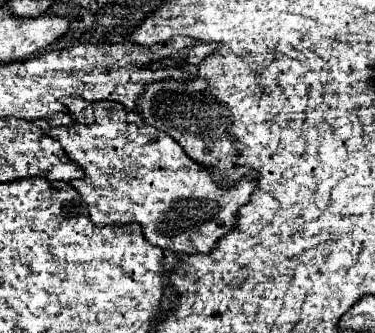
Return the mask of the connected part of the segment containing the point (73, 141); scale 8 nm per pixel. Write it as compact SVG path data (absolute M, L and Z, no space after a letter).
M74 95L62 97L62 103L68 109L74 125L54 127L50 129L50 137L60 141L68 159L80 165L80 169L84 171L84 177L72 181L70 185L88 205L88 213L96 225L138 223L142 227L144 239L148 239L152 245L186 255L210 253L218 237L226 235L232 229L236 221L236 209L246 205L246 201L252 195L256 181L254 177L244 177L234 189L218 189L218 185L214 185L214 177L206 173L206 169L190 161L190 157L186 157L182 147L170 135L154 127L142 125L138 113L124 111L120 105L114 105L112 101L90 103Z

